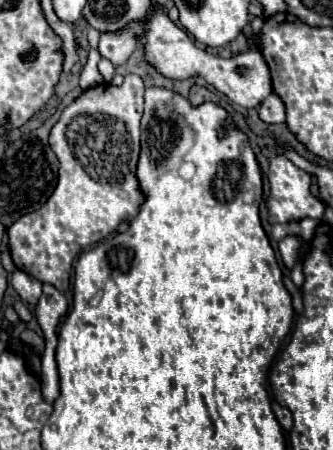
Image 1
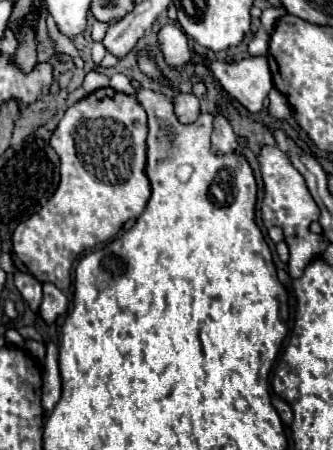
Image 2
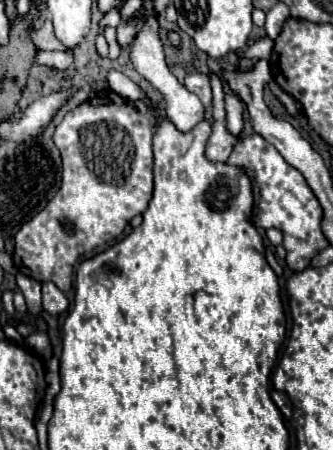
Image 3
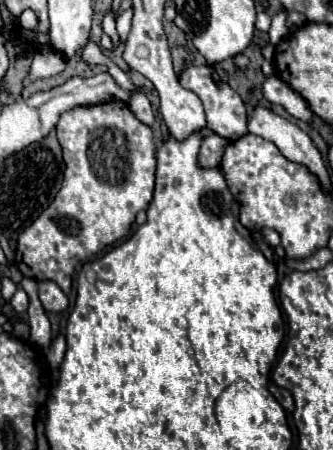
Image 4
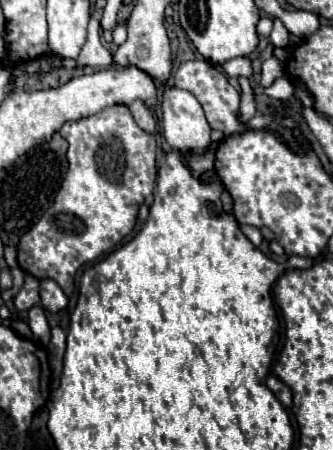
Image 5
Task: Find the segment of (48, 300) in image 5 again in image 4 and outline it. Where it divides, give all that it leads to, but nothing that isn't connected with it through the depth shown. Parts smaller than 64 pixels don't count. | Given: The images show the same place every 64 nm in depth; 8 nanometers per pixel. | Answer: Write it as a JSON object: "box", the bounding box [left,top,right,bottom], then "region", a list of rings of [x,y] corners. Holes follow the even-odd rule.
{"box":[38,280,68,312],"region":[[[52,280],[38,282],[38,298],[40,298],[46,312],[62,312],[62,310],[68,308],[66,294]]]}

